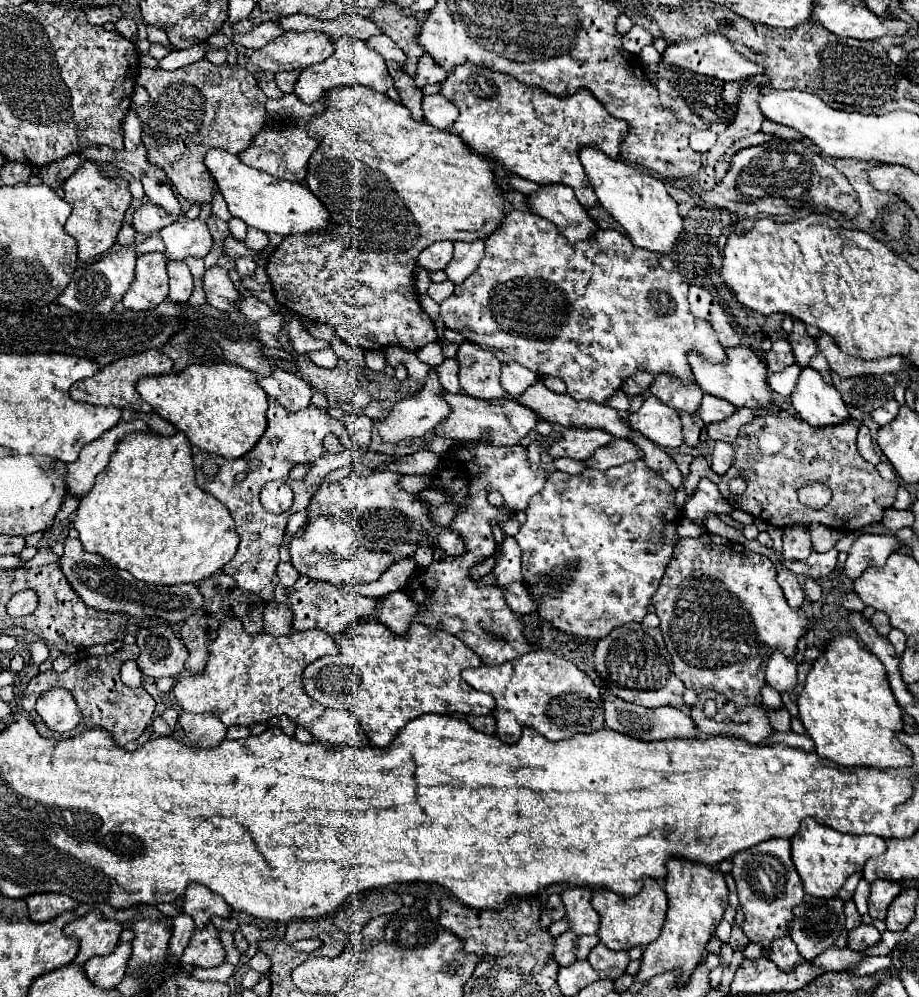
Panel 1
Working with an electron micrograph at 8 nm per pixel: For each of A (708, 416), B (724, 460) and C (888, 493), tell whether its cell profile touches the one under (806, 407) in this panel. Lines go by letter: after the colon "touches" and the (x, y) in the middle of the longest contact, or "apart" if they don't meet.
A: apart
B: apart
C: touches (819, 426)

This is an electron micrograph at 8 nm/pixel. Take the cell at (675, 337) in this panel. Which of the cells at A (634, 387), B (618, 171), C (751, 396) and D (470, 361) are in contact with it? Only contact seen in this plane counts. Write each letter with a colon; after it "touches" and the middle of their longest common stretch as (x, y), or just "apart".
A: touches (634, 373)
B: touches (640, 247)
C: touches (703, 357)
D: touches (485, 349)

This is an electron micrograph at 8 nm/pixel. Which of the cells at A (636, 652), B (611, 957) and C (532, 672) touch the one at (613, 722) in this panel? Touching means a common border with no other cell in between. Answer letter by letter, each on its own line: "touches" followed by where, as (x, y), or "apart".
A: touches (642, 705)
B: apart
C: touches (603, 710)

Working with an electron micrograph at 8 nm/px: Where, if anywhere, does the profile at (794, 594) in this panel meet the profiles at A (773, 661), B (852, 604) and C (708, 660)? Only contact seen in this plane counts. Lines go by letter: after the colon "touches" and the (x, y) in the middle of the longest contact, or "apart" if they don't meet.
A: apart
B: apart
C: touches (783, 594)

